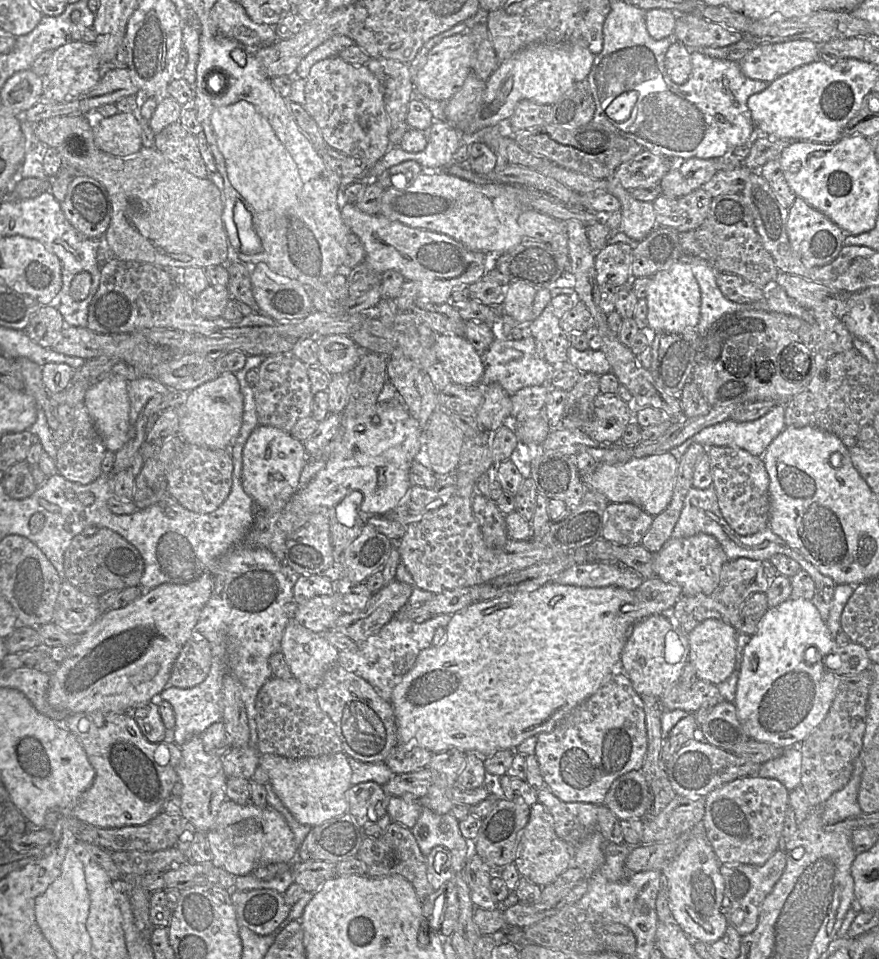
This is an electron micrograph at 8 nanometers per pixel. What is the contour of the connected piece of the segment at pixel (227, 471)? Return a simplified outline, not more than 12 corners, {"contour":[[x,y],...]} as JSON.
{"contour":[[184,442],[167,474],[186,509],[211,513],[229,495],[231,448]]}

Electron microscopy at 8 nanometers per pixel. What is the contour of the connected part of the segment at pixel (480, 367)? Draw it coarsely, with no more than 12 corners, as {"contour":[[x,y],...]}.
{"contour":[[438,334],[434,352],[452,383],[477,385],[483,356],[465,336]]}

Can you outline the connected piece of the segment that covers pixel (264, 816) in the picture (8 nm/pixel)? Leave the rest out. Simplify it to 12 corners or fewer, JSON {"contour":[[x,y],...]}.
{"contour":[[226,799],[205,834],[235,876],[292,863],[298,846],[269,805]]}

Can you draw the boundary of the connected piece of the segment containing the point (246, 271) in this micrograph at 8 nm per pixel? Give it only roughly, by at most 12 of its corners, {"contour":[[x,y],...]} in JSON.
{"contour":[[226,262],[230,299],[262,313],[252,292],[255,264]]}

